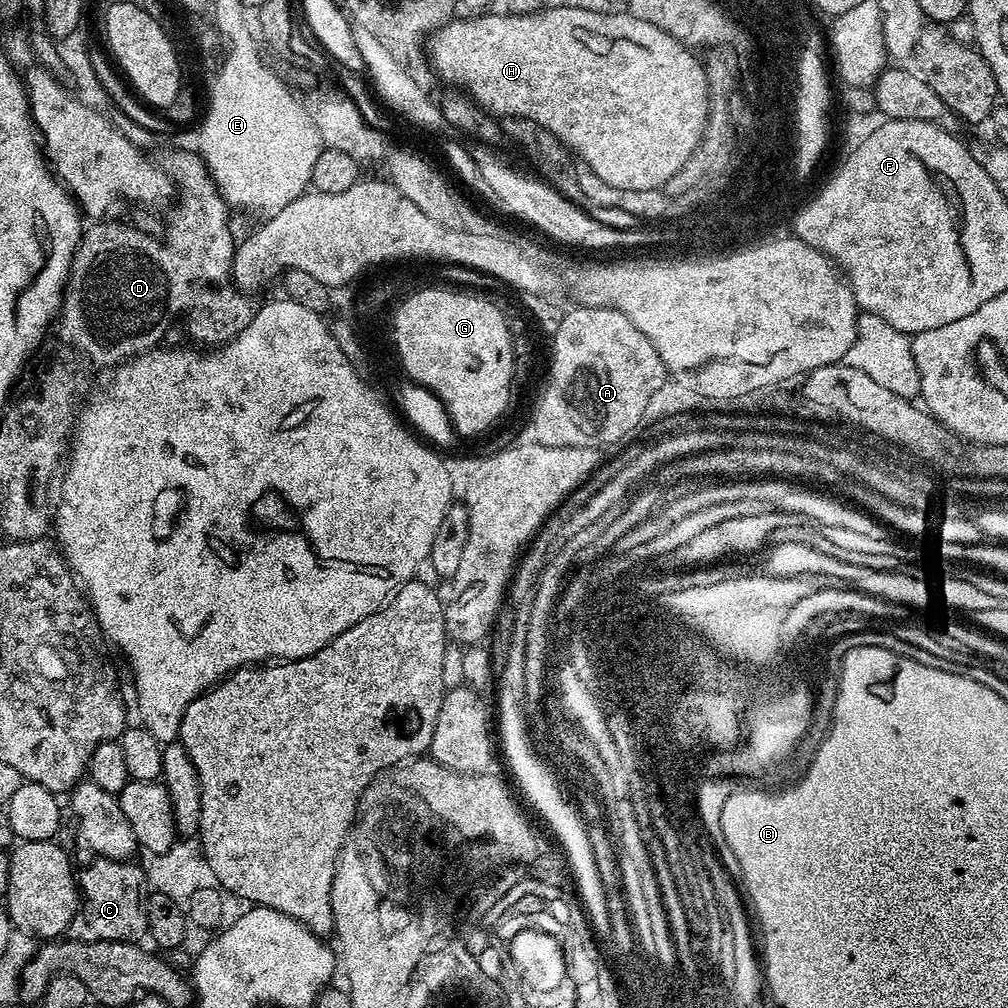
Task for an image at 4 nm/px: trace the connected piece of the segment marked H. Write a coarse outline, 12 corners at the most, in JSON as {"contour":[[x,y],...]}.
{"contour":[[627,11],[451,19],[426,56],[622,190],[704,124],[701,57]]}

